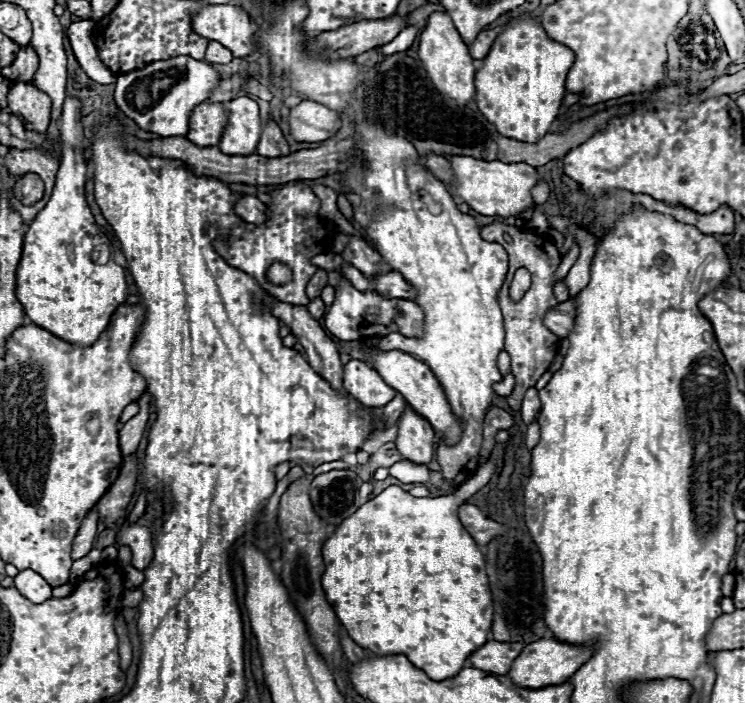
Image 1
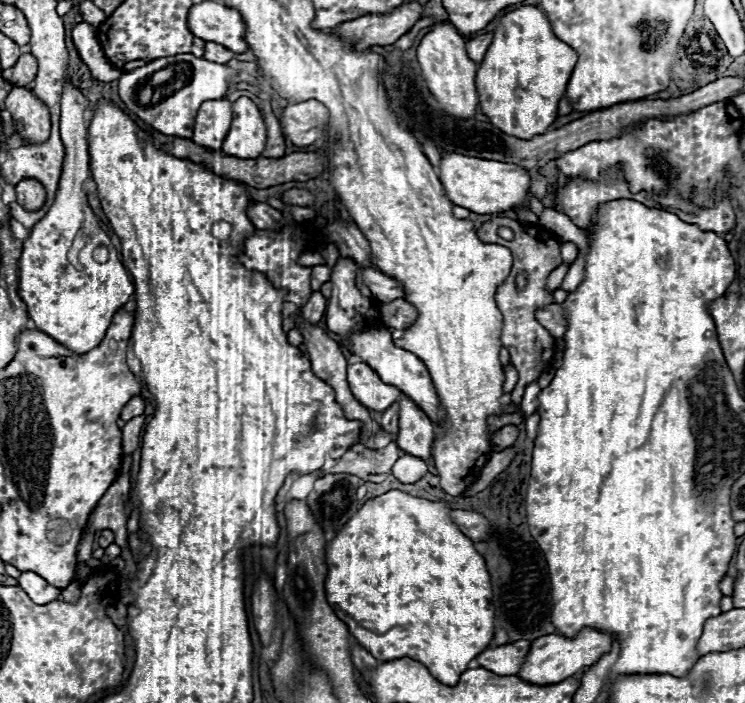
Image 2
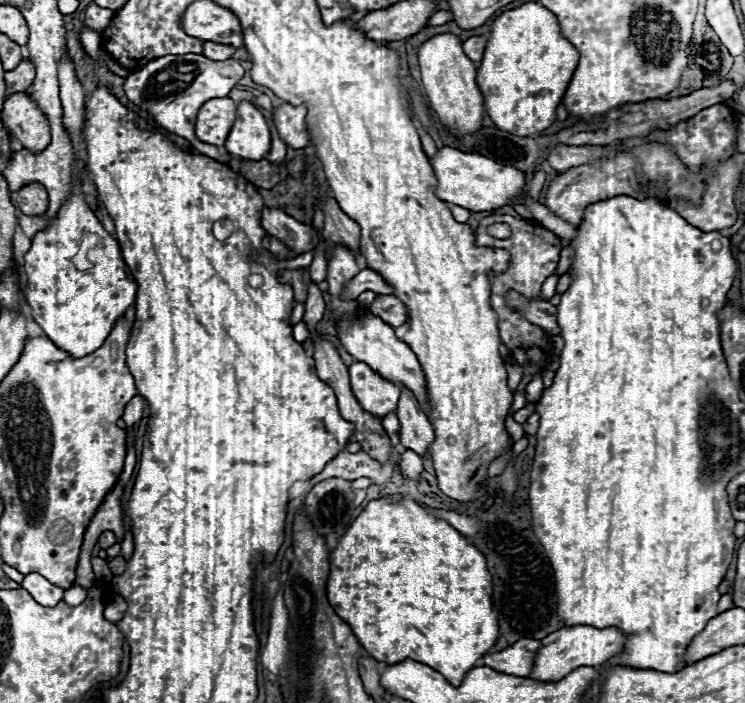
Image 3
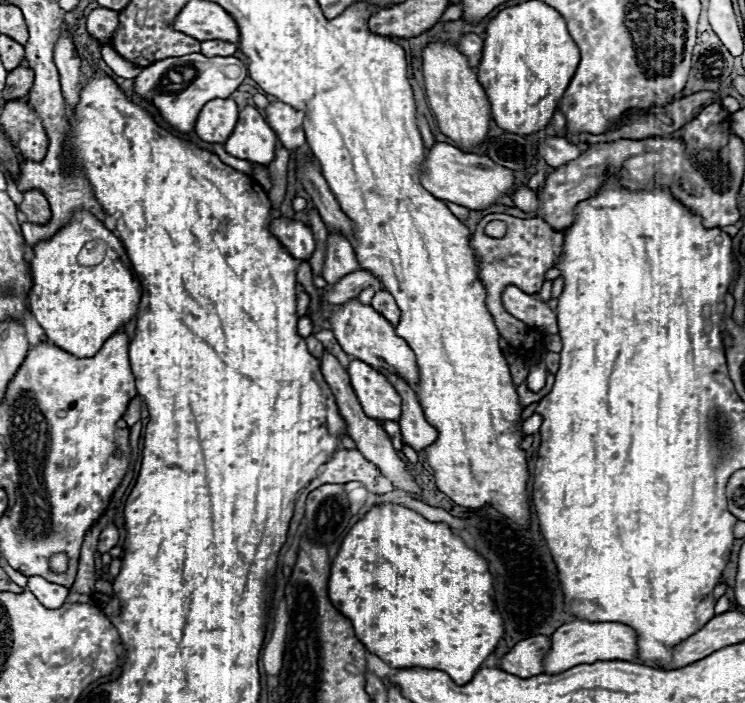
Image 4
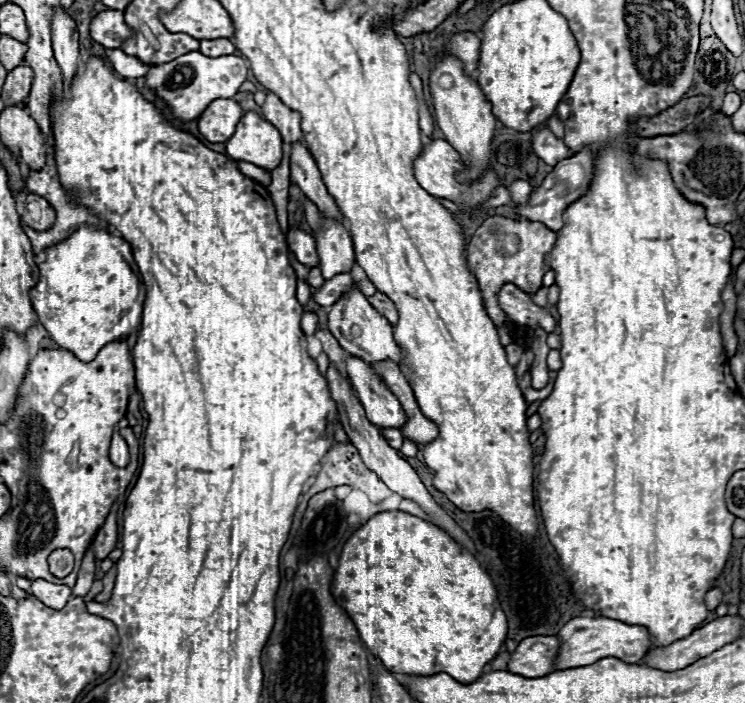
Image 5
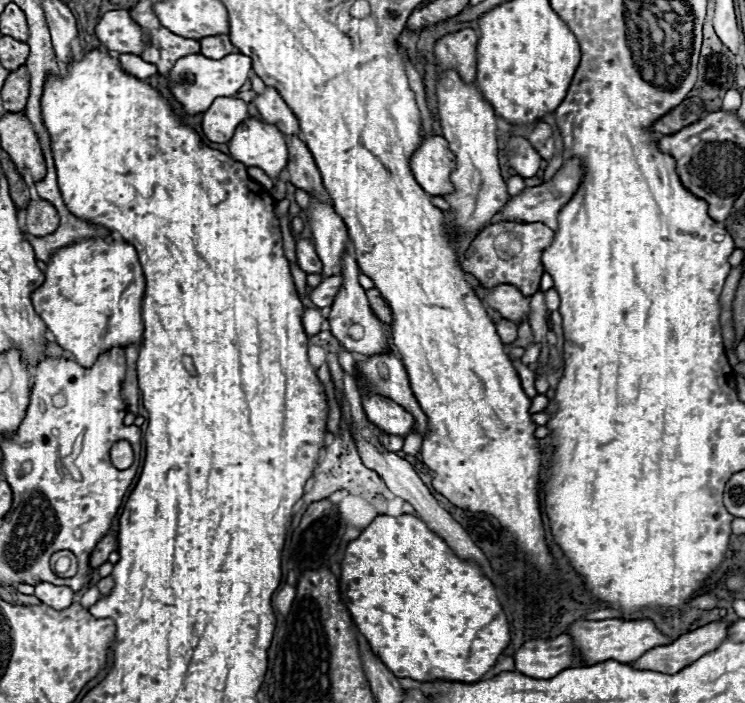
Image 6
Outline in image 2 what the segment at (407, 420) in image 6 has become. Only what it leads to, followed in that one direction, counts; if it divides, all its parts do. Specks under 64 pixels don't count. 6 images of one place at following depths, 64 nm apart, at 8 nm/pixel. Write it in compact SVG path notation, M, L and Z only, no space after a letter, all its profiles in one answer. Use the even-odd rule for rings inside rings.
M364 362L348 366L348 384L350 384L350 390L356 396L356 400L364 408L374 410L374 412L384 412L402 394L396 386L384 384L380 380L380 376Z

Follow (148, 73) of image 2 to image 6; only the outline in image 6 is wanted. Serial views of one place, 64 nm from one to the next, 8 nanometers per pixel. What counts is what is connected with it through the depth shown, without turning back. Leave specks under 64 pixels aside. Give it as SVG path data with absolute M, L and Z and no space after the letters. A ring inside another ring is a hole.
M196 54L196 56L186 56L186 58L178 60L176 66L172 68L172 72L166 76L166 80L168 80L168 86L174 94L174 98L184 106L184 110L188 114L196 114L196 112L208 110L210 104L214 102L214 98L234 96L242 88L242 84L250 78L250 72L252 72L250 56L228 54L220 60L212 60L202 54Z

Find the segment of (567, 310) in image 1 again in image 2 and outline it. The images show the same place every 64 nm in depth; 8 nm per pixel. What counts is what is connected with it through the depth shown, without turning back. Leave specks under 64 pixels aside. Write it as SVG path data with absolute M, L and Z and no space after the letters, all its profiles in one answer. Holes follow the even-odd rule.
M546 304L544 308L536 310L536 320L554 336L554 338L562 338L564 330L566 330L566 322L562 318L562 306L560 304Z

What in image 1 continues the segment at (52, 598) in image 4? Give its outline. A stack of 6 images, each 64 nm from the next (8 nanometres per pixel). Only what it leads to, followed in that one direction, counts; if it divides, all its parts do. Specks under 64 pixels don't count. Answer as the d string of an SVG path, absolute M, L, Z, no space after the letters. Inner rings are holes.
M22 570L14 578L14 586L34 604L42 604L52 598L52 586L36 572L32 570Z

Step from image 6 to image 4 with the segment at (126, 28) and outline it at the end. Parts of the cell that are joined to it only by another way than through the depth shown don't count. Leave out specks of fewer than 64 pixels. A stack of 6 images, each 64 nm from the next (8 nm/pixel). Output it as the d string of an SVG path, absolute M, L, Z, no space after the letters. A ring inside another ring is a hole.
M98 8L92 10L88 16L88 34L96 40L100 40L100 44L112 44L112 36L116 32L116 28L120 26L118 20L118 12L116 10L108 10L108 8Z

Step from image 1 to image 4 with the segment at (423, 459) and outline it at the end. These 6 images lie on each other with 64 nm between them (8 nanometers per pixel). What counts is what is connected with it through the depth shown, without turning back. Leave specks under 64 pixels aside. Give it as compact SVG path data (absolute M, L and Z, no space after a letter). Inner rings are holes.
M384 372L382 374L392 382L392 386L396 388L396 392L402 398L402 416L400 416L400 430L402 430L402 438L404 444L412 446L414 450L424 450L428 444L432 444L438 436L436 428L432 428L432 424L426 422L424 412L416 400L416 392L408 386L408 382L392 372Z

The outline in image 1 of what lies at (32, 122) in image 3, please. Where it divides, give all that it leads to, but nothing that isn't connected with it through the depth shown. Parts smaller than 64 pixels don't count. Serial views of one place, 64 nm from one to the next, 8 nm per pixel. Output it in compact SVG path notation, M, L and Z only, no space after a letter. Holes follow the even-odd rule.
M28 82L14 84L8 92L8 110L24 122L24 128L46 134L50 124L50 98Z

